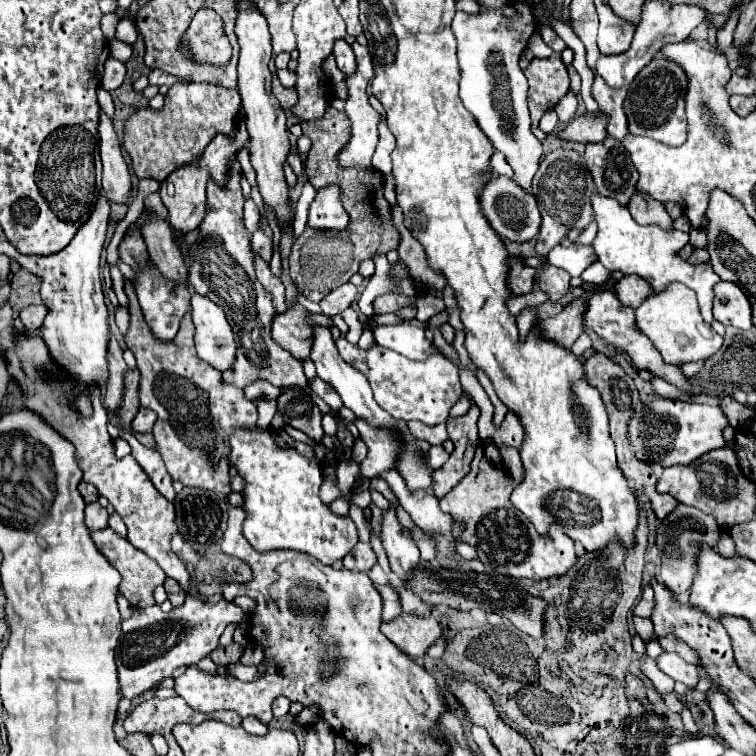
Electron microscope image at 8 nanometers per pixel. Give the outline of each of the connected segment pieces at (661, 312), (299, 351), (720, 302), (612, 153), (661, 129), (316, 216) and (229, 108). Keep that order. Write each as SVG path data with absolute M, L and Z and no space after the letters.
M672 283L666 291L648 297L648 301L636 309L636 321L638 329L648 335L648 339L654 343L666 363L684 365L688 361L708 359L724 343L724 339L708 323L704 323L698 309L696 293L680 283Z
M296 303L272 319L272 341L290 351L290 355L296 359L306 359L312 347L312 327L308 327L304 311L306 309Z
M720 281L716 285L714 299L714 319L722 325L732 325L736 329L748 331L752 327L752 307L744 291L730 281Z
M606 137L600 143L588 143L584 163L596 183L598 195L628 205L638 183L638 171L618 139Z
M656 57L648 63L628 87L624 99L624 111L628 117L628 129L632 135L652 137L660 143L682 145L686 141L686 111L684 99L688 93L688 77L682 67L670 59Z
M328 185L316 191L314 201L308 207L308 227L312 229L338 229L348 225L348 213L340 201L340 187Z
M190 83L170 87L166 103L158 111L152 107L136 109L124 121L124 149L132 157L136 175L162 183L172 171L200 159L206 145L218 133L234 137L240 105L242 99L236 89L224 89L212 83Z

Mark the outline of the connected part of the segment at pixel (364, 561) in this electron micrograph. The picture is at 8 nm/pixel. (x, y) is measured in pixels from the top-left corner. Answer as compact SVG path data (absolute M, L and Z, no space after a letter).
M358 541L356 547L344 557L344 567L352 571L368 571L376 563L376 553L370 543Z

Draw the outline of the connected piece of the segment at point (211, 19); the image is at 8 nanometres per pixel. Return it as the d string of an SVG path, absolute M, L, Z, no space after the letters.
M200 9L194 15L186 39L188 49L200 63L226 63L232 55L232 47L224 33L222 19L212 9Z

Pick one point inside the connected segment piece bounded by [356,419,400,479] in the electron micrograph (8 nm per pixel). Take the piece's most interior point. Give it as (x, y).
(382, 446)

